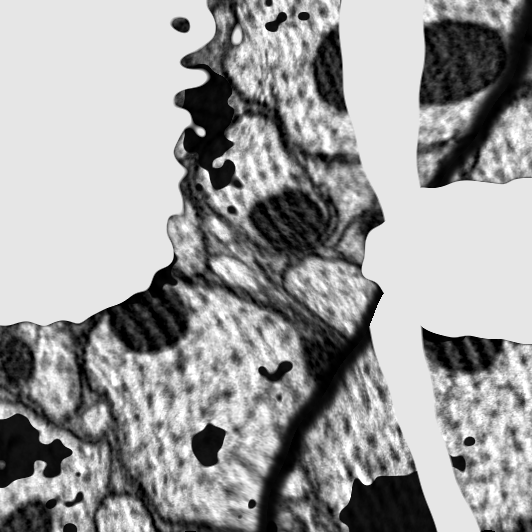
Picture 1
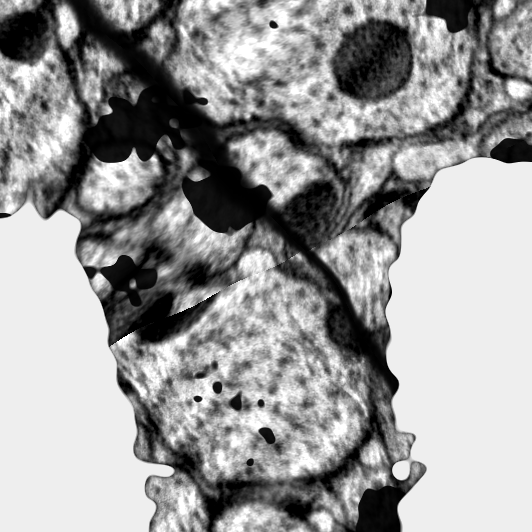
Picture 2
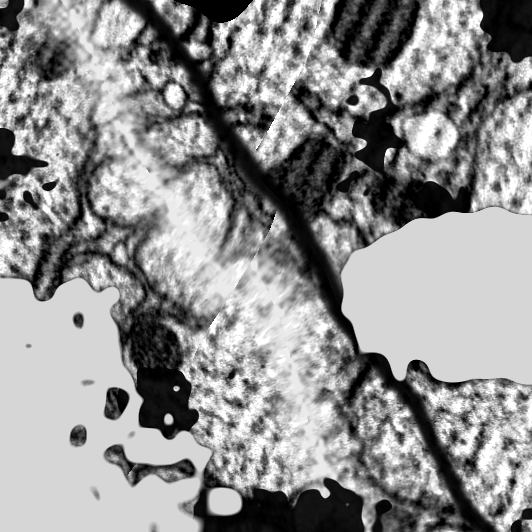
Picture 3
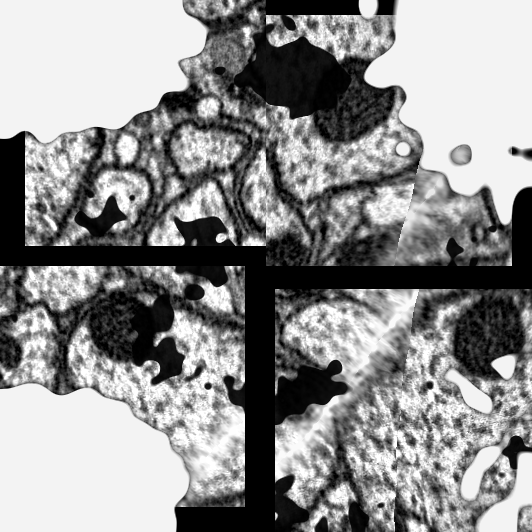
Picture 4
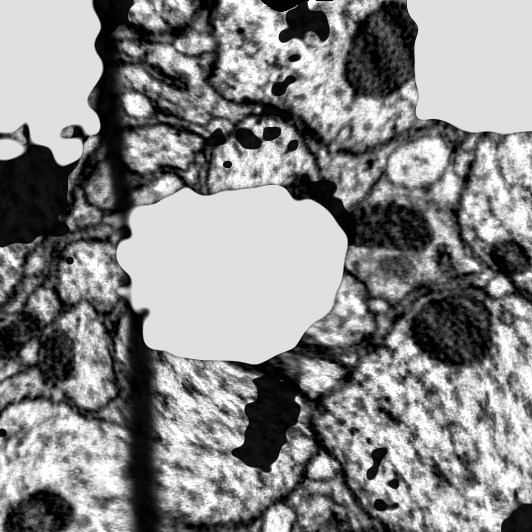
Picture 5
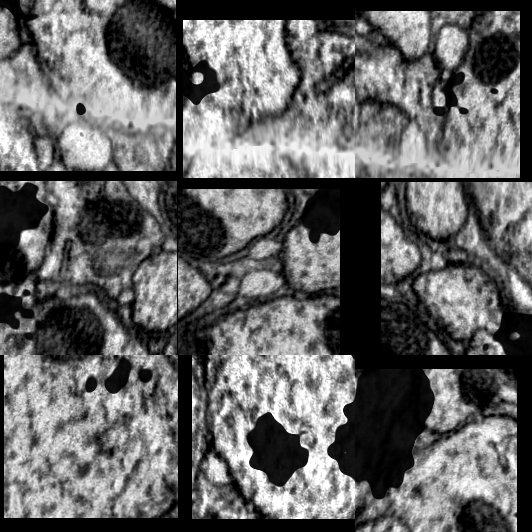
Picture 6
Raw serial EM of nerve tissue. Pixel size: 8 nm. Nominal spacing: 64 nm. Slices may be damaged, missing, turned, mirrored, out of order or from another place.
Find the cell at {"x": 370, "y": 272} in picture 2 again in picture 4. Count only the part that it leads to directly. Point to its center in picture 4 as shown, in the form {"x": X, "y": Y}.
{"x": 338, "y": 334}

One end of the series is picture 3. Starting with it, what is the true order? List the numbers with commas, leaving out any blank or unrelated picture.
3, 5, 6, 1, 2, 4

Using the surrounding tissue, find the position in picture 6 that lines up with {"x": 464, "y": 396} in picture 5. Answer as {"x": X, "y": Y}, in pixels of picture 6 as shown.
{"x": 70, "y": 390}

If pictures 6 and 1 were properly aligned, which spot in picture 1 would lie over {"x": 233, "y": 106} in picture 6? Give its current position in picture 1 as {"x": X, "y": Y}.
{"x": 278, "y": 97}

